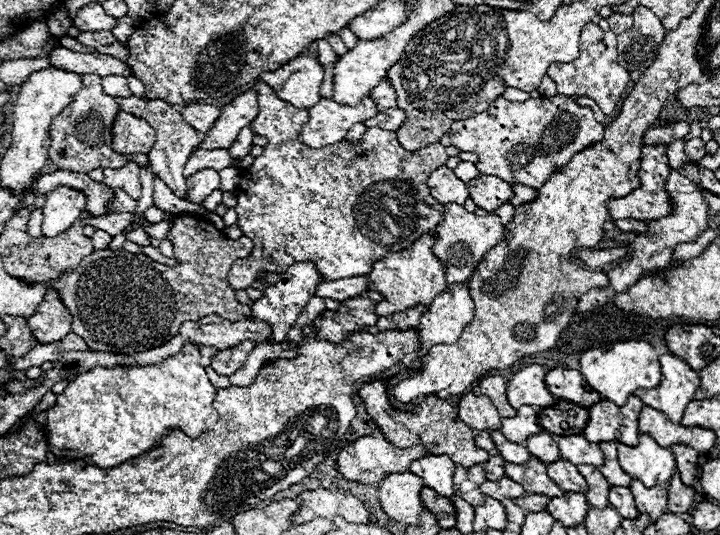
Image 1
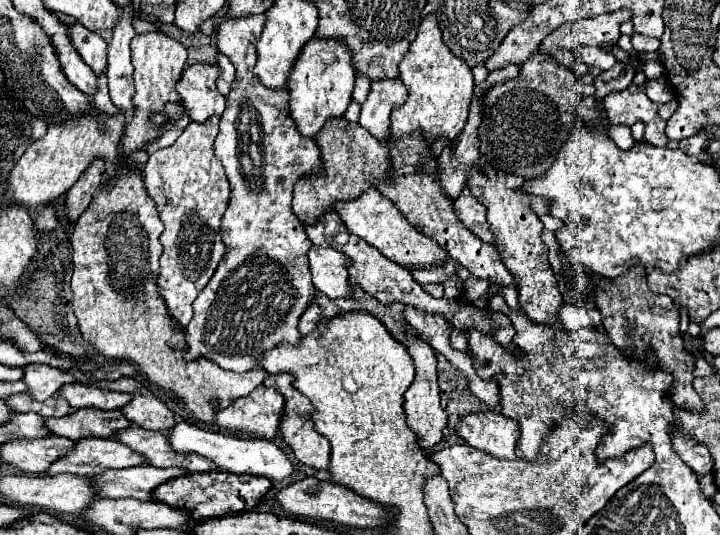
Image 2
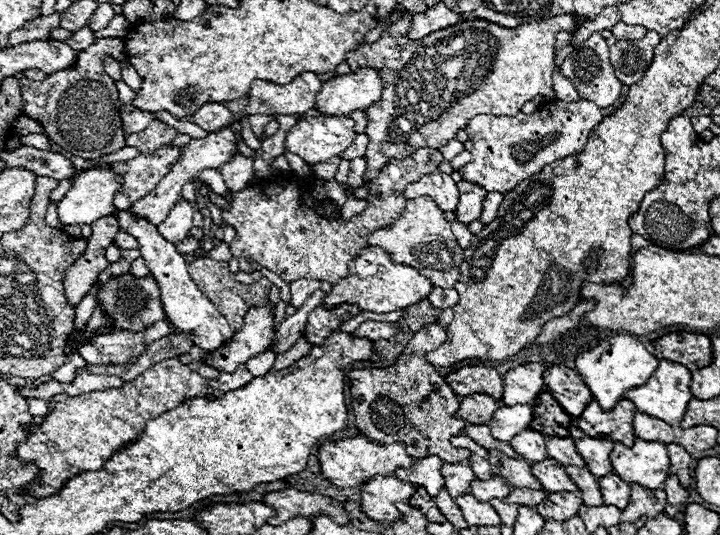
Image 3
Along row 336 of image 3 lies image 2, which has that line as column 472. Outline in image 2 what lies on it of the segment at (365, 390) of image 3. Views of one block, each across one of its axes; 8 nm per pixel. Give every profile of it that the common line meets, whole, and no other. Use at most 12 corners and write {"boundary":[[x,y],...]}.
{"boundary":[[497,411],[466,414],[456,434],[506,460],[518,423]]}

